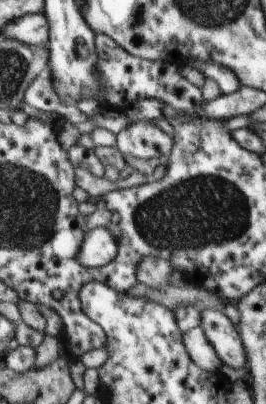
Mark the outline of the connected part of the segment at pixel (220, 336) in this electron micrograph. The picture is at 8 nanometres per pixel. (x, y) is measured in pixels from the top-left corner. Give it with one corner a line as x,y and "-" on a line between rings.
204,310
200,316
199,326
221,363
232,368
244,367
246,356
243,342
232,322
218,310

